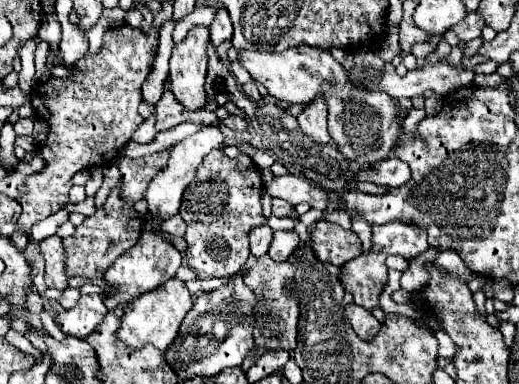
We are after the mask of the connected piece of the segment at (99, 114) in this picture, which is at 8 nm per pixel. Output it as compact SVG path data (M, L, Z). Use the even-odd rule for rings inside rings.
M127 24L113 26L103 36L101 52L93 58L77 60L75 68L79 72L73 72L71 78L49 78L45 84L37 84L31 96L31 104L35 108L35 114L43 118L51 128L47 140L39 144L39 154L45 160L45 168L39 174L33 174L25 182L25 194L17 200L23 206L21 218L17 222L17 228L25 234L31 232L31 226L37 220L47 218L49 214L57 212L63 204L69 202L69 188L71 188L71 176L79 170L87 170L91 166L99 166L99 158L103 162L109 162L117 156L117 152L133 138L135 130L145 122L143 116L137 112L137 106L141 102L141 84L145 82L147 74L151 72L153 64L153 48L157 44L157 30L151 28L149 34L143 34L139 28L131 28Z

